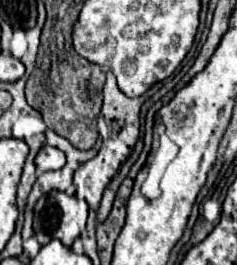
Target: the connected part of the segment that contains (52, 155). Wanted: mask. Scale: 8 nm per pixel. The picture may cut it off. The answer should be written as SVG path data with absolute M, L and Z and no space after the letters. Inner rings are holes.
M43 146L41 152L39 152L37 158L35 158L35 166L37 166L37 170L41 170L41 172L59 170L59 168L63 168L63 164L65 164L63 152L59 152L57 148L51 148L51 146Z

